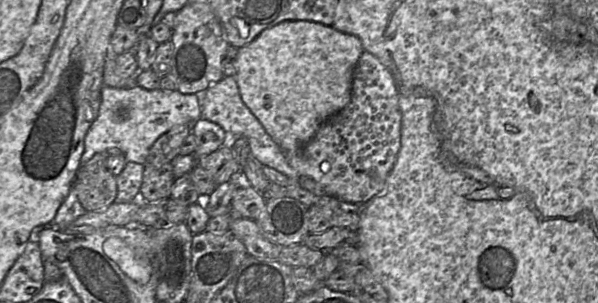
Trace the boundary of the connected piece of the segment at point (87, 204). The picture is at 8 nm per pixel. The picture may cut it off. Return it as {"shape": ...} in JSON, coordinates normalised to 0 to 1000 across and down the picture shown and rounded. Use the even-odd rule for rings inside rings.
{"shape":[[[176,505],[159,508],[135,545],[122,601],[122,624],[145,700],[171,696],[192,667],[194,584],[177,545]]]}

